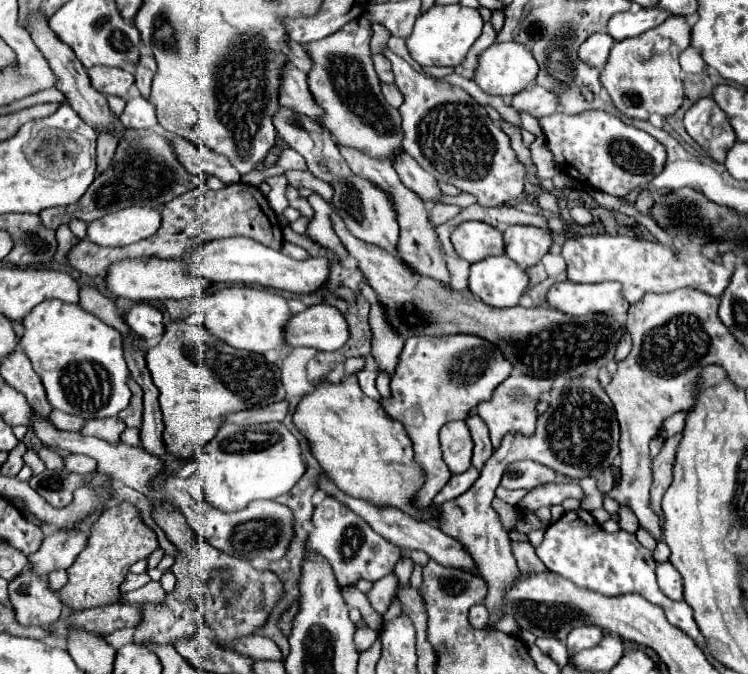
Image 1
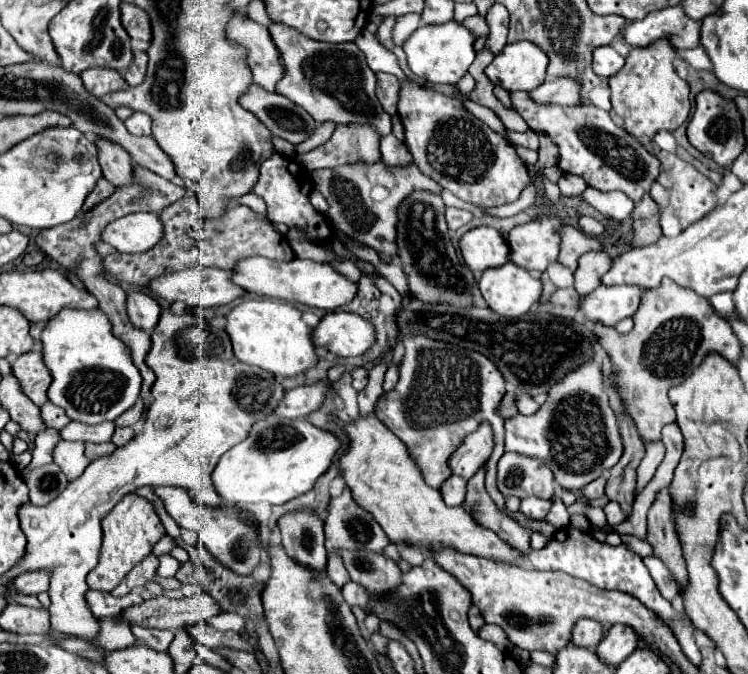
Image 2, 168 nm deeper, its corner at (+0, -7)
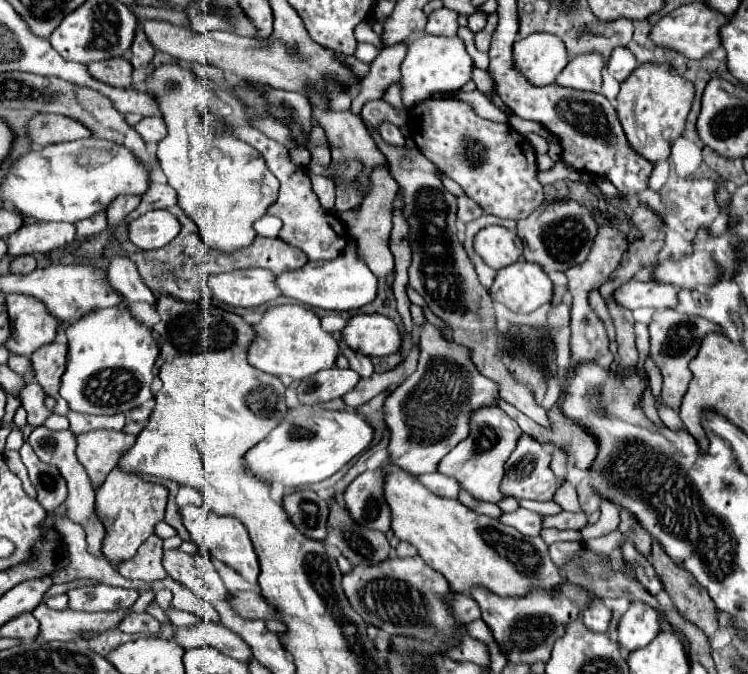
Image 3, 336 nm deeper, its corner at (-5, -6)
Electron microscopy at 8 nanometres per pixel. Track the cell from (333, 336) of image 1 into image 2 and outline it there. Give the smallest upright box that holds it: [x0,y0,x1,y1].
[313,313,375,357]

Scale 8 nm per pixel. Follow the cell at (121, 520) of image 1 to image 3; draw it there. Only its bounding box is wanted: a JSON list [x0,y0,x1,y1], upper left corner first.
[96,466,168,562]

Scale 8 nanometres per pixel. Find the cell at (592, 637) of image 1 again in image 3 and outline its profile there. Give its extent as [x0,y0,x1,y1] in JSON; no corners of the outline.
[582,598,612,632]

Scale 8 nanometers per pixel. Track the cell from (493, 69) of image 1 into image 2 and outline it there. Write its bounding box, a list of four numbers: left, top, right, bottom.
[485,41,547,91]

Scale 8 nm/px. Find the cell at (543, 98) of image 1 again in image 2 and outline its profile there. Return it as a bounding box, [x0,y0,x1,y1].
[529,77,579,105]

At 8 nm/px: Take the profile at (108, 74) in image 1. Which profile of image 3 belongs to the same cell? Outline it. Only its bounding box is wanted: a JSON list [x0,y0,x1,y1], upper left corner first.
[88,58,132,88]

